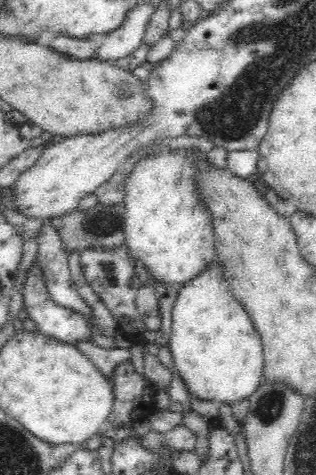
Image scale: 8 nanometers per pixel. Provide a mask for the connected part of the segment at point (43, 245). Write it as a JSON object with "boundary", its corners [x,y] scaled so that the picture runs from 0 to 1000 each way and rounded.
{"boundary":[[[142,467],[120,484],[111,501],[120,501],[114,549],[136,566],[133,575],[158,625],[174,634],[174,640],[253,657],[294,684],[304,684],[288,646],[250,621],[237,596],[225,587],[218,558],[212,558],[215,535],[206,528],[206,512],[180,491],[180,482],[158,469]]]}

